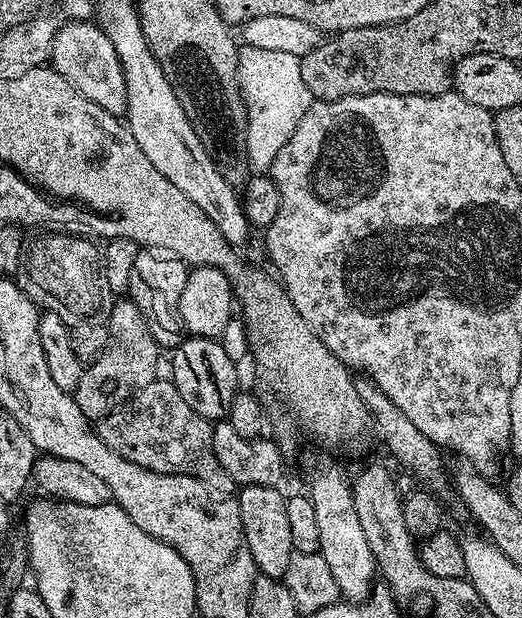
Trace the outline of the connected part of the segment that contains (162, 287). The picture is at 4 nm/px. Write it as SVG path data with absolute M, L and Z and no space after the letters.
M151 248L140 249L129 291L130 301L143 313L153 340L161 348L177 348L183 343L185 331L181 320L181 291L185 289L189 267L181 258L164 256Z

